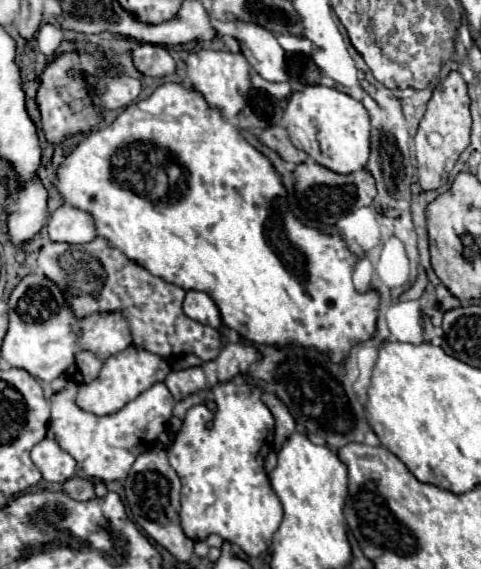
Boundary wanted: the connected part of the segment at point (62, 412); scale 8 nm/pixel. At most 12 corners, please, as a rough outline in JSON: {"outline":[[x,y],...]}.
{"outline":[[68,380],[50,396],[50,430],[88,478],[128,476],[168,428],[160,382],[96,416]]}

